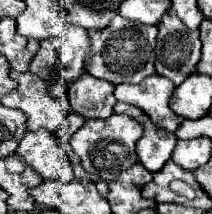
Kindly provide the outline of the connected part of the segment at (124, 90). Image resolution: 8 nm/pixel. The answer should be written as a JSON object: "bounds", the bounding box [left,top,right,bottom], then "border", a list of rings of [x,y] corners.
{"bounds":[116,76,184,132],"border":[[[146,76],[140,84],[118,84],[116,98],[120,102],[138,106],[142,112],[158,124],[158,128],[166,128],[168,132],[176,132],[178,124],[184,120],[182,116],[174,114],[168,106],[168,100],[174,92],[174,84],[164,76]]]}

